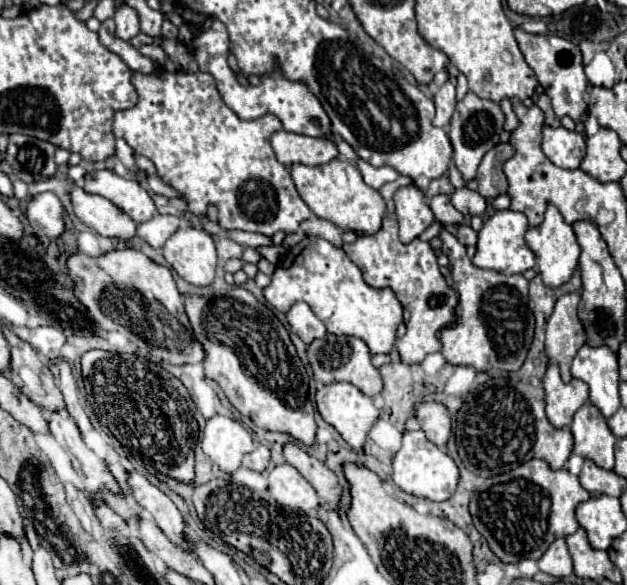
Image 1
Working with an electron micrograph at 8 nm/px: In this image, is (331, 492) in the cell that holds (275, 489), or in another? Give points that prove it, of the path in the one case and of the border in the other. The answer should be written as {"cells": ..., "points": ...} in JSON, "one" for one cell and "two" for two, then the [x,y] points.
{"cells":"two","points":[[285,462],[295,467],[298,473],[314,487],[321,499],[322,505]]}

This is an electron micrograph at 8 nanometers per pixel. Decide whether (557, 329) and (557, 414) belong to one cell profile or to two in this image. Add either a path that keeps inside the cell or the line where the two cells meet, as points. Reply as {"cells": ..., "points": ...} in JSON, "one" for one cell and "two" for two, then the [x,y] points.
{"cells":"two","points":[[550,363],[555,363],[556,365],[558,365],[558,367],[560,368],[560,375],[564,383],[570,383],[570,381],[572,381],[573,378]]}

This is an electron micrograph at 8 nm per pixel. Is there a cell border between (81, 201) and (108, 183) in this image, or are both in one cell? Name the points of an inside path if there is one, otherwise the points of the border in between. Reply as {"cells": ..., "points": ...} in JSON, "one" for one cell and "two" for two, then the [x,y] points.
{"cells":"two","points":[[83,189],[88,193],[105,197],[118,209],[125,211],[126,215],[129,215],[137,224]]}

